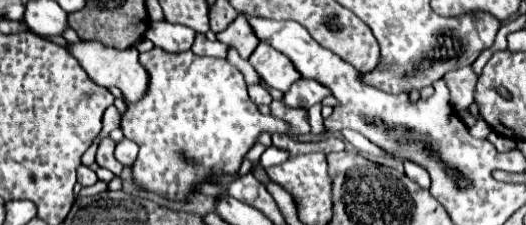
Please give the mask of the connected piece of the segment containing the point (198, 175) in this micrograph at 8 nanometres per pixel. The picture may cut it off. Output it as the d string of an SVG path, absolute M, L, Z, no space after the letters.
M155 47L153 51L147 51L147 53L141 53L139 55L139 61L141 65L145 67L145 71L149 73L149 93L145 93L145 97L141 97L141 101L135 101L135 103L127 103L127 111L125 115L121 117L121 131L127 139L135 141L139 145L139 157L137 157L137 163L133 163L131 171L133 171L133 183L137 189L141 191L151 191L151 193L157 193L165 199L171 199L171 201L187 201L191 193L195 193L195 187L201 185L201 183L211 183L211 175L233 175L239 171L241 167L241 161L245 157L245 153L255 145L257 137L261 131L269 131L269 133L287 133L289 131L289 125L281 119L275 119L271 115L261 115L257 105L253 101L249 101L249 95L247 95L247 83L241 75L239 69L235 69L231 63L223 61L223 59L215 59L215 57L199 57L195 55L193 51L183 51L183 53L167 53L159 47Z

